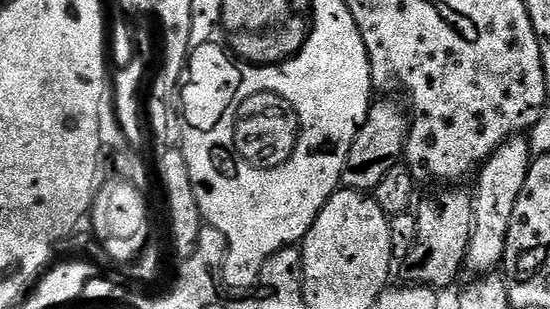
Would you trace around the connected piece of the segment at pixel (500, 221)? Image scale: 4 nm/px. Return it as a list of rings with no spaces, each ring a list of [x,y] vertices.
[[[512,136],[502,142],[479,167],[474,179],[476,182],[471,200],[471,239],[465,263],[466,269],[472,270],[472,275],[482,276],[494,271],[502,263],[509,220],[513,216],[517,196],[521,196],[525,188],[525,176],[532,161],[530,141],[523,136]]]

